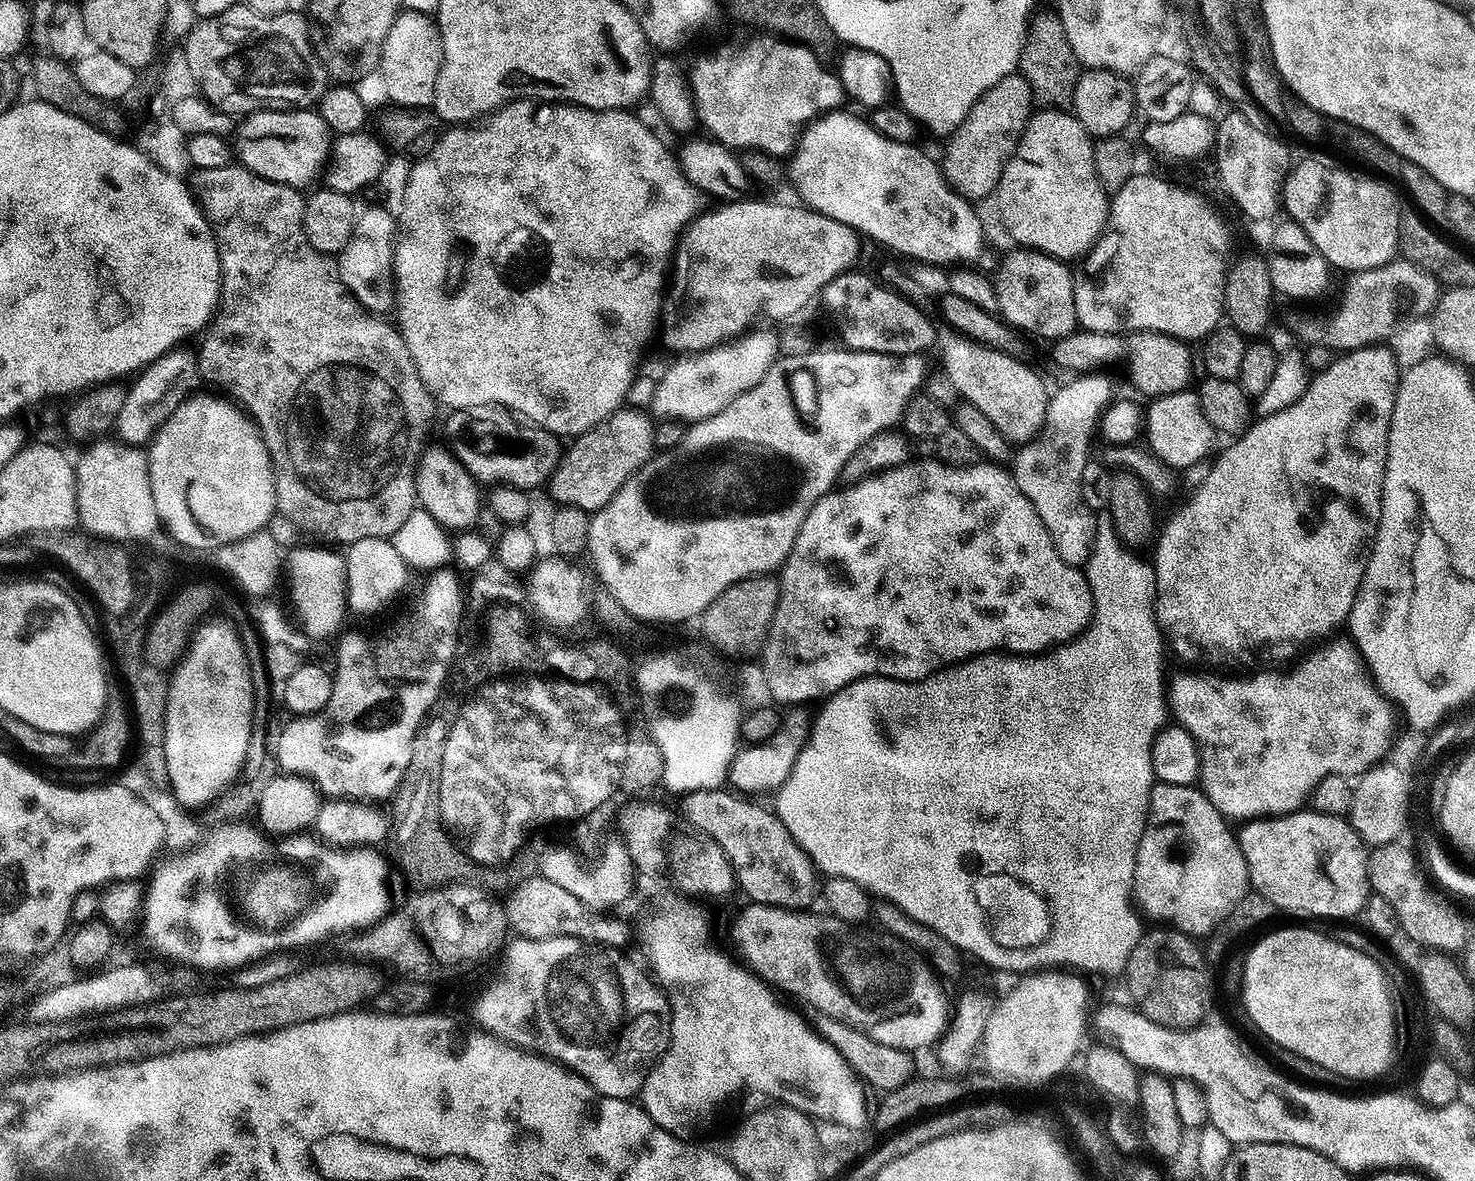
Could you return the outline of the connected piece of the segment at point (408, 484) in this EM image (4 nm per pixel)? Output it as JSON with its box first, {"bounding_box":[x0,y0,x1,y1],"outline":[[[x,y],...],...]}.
{"bounding_box":[190,162,438,546],"outline":[[[233,162],[218,166],[218,170],[195,169],[190,176],[190,191],[204,211],[204,217],[216,236],[216,245],[220,247],[220,303],[216,305],[216,311],[203,333],[204,341],[198,345],[199,379],[217,384],[221,388],[217,389],[243,408],[260,430],[260,436],[272,459],[272,473],[276,479],[276,512],[268,522],[267,531],[282,546],[349,546],[362,538],[391,538],[417,507],[416,463],[426,447],[424,438],[436,416],[436,408],[438,409],[432,393],[428,391],[422,378],[418,378],[414,358],[410,358],[410,350],[406,350],[400,329],[395,323],[388,321],[387,324],[384,321],[387,319],[364,309],[342,282],[335,259],[310,246],[304,233],[306,196],[301,189],[291,188],[282,182],[270,182]]]}

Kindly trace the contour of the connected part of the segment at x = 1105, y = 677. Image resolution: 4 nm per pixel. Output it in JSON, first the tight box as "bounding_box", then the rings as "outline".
{"bounding_box":[774,514,1170,977],"outline":[[[1107,514],[1097,515],[1096,540],[1092,543],[1092,553],[1086,565],[1088,585],[1092,591],[1092,620],[1088,627],[1073,640],[1057,644],[1055,648],[1047,649],[1039,654],[1009,654],[1003,650],[984,652],[980,656],[971,656],[969,660],[963,660],[961,664],[951,664],[949,668],[935,672],[932,676],[927,676],[925,680],[891,680],[885,676],[864,676],[860,680],[850,682],[842,690],[833,692],[819,705],[819,707],[821,706],[820,713],[815,713],[812,727],[808,733],[808,741],[805,742],[804,748],[798,754],[786,782],[774,796],[776,815],[780,817],[786,830],[790,830],[790,834],[796,839],[798,846],[802,846],[802,850],[812,860],[817,873],[823,874],[825,877],[841,876],[858,882],[858,886],[865,888],[873,897],[889,900],[894,906],[906,910],[906,914],[910,914],[910,918],[922,922],[922,926],[930,926],[930,930],[942,934],[942,938],[946,938],[946,942],[950,942],[961,953],[969,952],[974,959],[981,960],[982,963],[989,964],[990,967],[997,968],[1000,972],[1028,974],[1033,970],[1065,968],[1079,970],[1084,974],[1101,972],[1104,976],[1117,975],[1119,977],[1123,973],[1124,967],[1128,965],[1130,954],[1134,954],[1134,946],[1138,946],[1142,935],[1142,927],[1140,928],[1142,916],[1134,907],[1132,883],[1134,882],[1138,842],[1142,842],[1142,834],[1148,827],[1148,799],[1154,783],[1152,743],[1156,733],[1165,727],[1170,716],[1164,677],[1162,678],[1160,674],[1162,668],[1160,655],[1164,652],[1165,637],[1162,635],[1160,621],[1156,618],[1156,569],[1149,561],[1147,564],[1142,557],[1135,556],[1132,552],[1135,551],[1131,547],[1125,546],[1116,536],[1110,516]]]}

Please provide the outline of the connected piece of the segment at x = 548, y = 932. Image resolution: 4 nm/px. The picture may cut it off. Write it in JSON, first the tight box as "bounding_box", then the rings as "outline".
{"bounding_box":[511,877,628,949],"outline":[[[531,877],[517,885],[511,895],[511,912],[515,925],[512,932],[520,938],[545,940],[551,936],[573,936],[579,940],[587,940],[589,944],[602,944],[605,948],[619,949],[623,949],[628,940],[628,928],[618,917],[588,908],[569,891],[562,890],[561,886],[548,881],[546,877]]]}

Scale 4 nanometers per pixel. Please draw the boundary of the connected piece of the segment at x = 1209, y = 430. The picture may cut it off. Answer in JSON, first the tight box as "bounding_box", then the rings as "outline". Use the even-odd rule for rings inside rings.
{"bounding_box":[1146,390,1218,470],"outline":[[[1185,390],[1165,396],[1157,396],[1149,404],[1152,405],[1147,405],[1146,408],[1146,441],[1148,440],[1149,444],[1147,447],[1152,455],[1159,458],[1163,464],[1168,465],[1173,470],[1192,468],[1199,460],[1206,459],[1205,461],[1207,461],[1213,455],[1212,443],[1218,439],[1218,433],[1216,429],[1210,426],[1210,422],[1206,422],[1206,414],[1202,414],[1199,391]]]}

